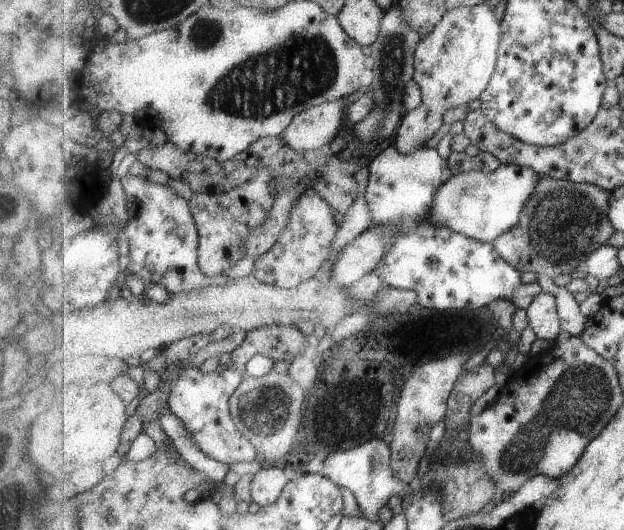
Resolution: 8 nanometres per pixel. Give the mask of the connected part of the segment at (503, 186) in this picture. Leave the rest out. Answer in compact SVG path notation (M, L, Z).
M499 164L493 173L463 172L439 188L431 222L482 241L494 242L520 226L525 208L538 188L541 176L534 169L515 164Z

